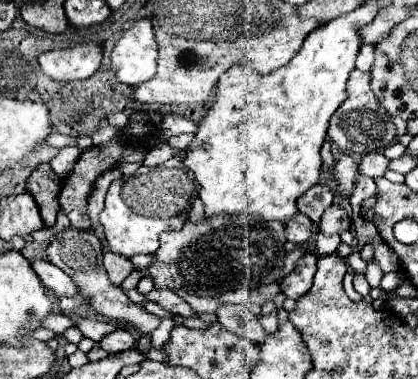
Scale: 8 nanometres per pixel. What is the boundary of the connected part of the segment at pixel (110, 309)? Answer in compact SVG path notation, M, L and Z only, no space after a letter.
M66 229L54 237L54 241L48 245L46 253L48 253L50 263L54 263L56 267L60 267L64 273L68 273L72 277L72 281L76 283L80 293L92 301L92 307L96 313L112 319L114 323L118 323L122 327L132 325L138 333L142 333L146 337L150 337L158 329L160 317L154 313L148 313L142 305L132 303L128 299L128 295L108 279L108 273L102 265L102 245L92 233L80 231L80 229Z

